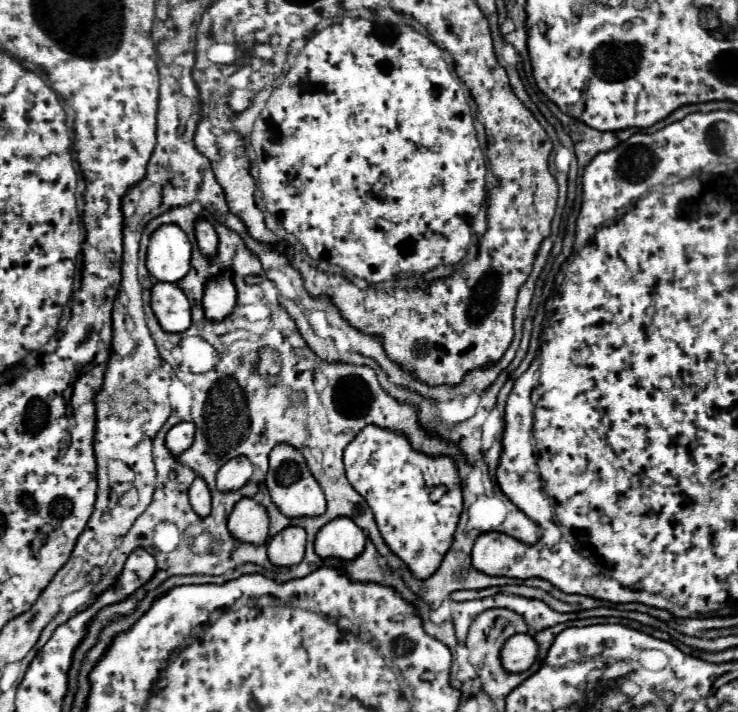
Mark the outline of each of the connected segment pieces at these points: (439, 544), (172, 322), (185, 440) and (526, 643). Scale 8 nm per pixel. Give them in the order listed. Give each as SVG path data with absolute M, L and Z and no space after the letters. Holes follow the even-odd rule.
M376 425L358 431L344 449L344 467L349 483L374 511L386 545L410 567L414 577L428 579L454 543L458 519L464 509L456 467L414 451L406 435ZM436 485L444 485L446 489L434 501L430 493Z
M156 283L152 287L152 311L168 333L182 333L190 327L190 303L176 283Z
M184 421L174 425L168 435L166 435L166 447L174 453L180 455L182 451L186 451L192 445L194 439L194 423L192 421Z
M520 633L508 639L500 651L502 667L510 673L522 673L530 669L530 665L538 657L538 643L530 633Z

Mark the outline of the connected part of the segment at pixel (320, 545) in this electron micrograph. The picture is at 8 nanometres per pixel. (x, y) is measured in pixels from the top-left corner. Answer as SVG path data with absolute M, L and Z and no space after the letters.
M348 517L328 521L316 535L316 553L320 557L356 559L366 545L364 531Z

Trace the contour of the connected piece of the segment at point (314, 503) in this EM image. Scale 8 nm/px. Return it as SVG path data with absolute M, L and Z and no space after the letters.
M280 443L280 447L274 447L270 451L270 469L266 475L266 487L272 495L272 501L286 517L304 517L304 515L312 517L322 515L326 511L326 499L322 487L308 471L302 451L296 451L296 447L288 443Z

